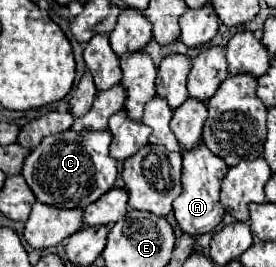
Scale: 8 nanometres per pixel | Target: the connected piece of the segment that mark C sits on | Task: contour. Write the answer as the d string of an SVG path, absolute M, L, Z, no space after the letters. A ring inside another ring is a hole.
M62 131L48 135L24 161L22 175L36 199L56 207L86 207L106 193L118 177L118 161L110 157L108 145L112 141L110 131Z

